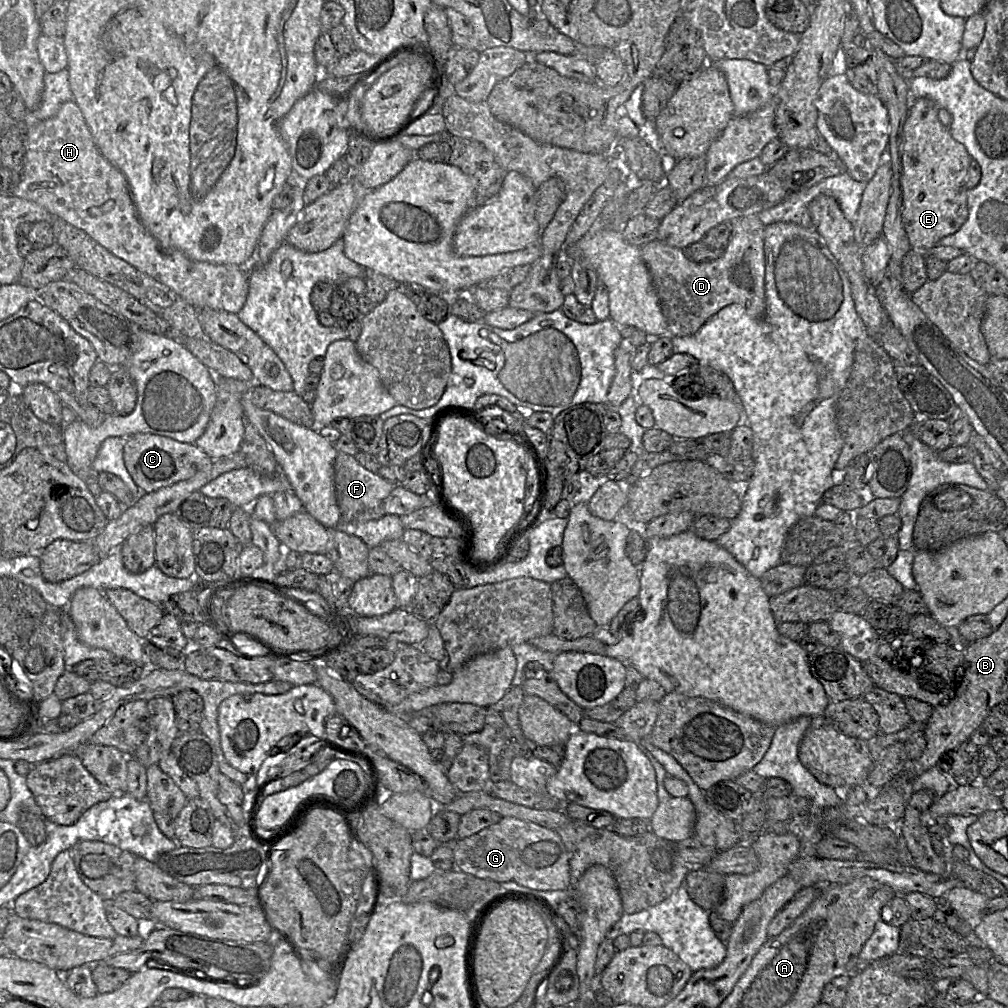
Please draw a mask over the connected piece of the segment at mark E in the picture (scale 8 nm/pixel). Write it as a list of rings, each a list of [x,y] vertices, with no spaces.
[[[931,98],[913,99],[903,129],[902,217],[912,250],[916,252],[928,252],[943,237],[955,233],[968,218],[966,180],[972,157],[940,121],[939,110]]]

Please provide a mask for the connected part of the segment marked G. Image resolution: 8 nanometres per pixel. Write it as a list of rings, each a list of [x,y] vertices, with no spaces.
[[[513,817],[495,823],[452,844],[455,868],[498,883],[516,882],[534,890],[571,890],[569,853],[560,836],[551,829]]]

